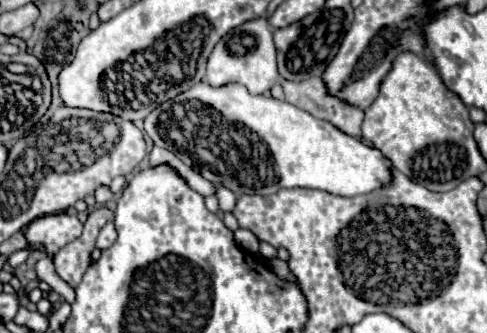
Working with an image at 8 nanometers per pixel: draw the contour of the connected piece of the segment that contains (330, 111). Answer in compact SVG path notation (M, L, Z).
M320 77L302 83L282 81L282 87L288 103L312 113L314 117L334 123L338 129L342 129L348 135L360 137L364 111L344 103L342 99L336 99L334 95L328 95L328 89L324 87L324 81Z

